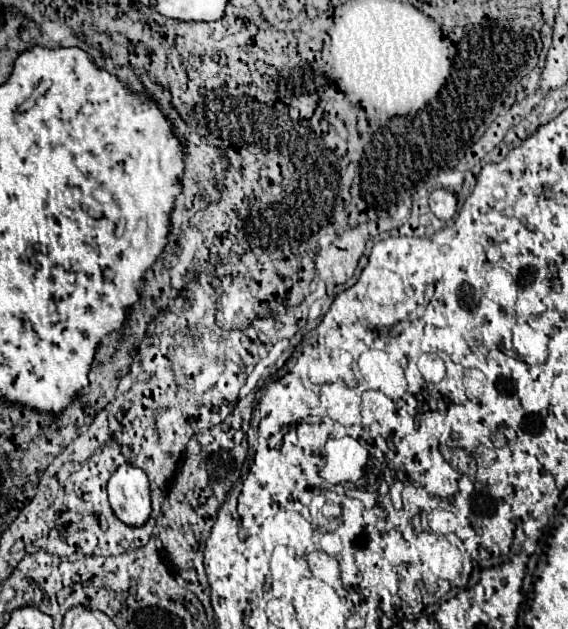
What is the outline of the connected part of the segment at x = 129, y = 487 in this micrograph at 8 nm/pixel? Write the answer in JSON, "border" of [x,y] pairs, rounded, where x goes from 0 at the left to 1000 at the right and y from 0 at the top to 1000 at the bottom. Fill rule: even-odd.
{"border":[[[215,738],[201,750],[190,766],[190,792],[208,827],[225,836],[254,836],[264,824],[261,760],[232,738]]]}

